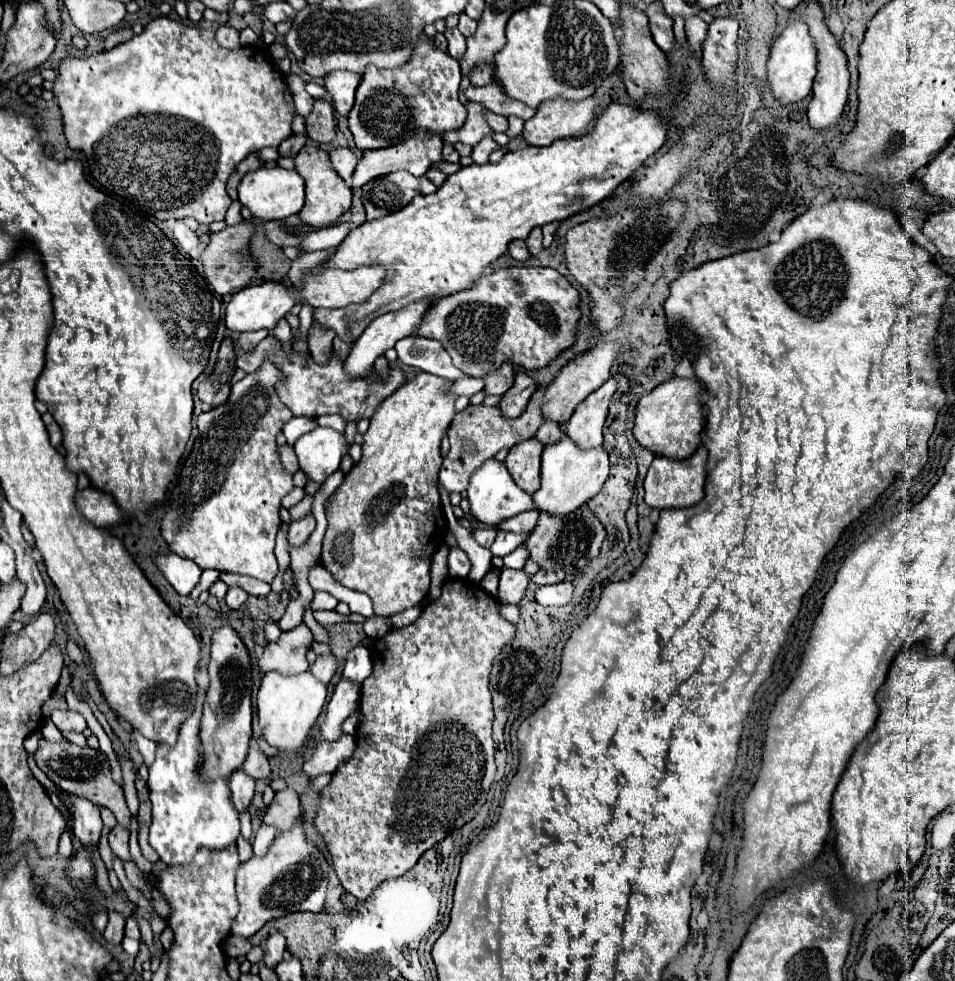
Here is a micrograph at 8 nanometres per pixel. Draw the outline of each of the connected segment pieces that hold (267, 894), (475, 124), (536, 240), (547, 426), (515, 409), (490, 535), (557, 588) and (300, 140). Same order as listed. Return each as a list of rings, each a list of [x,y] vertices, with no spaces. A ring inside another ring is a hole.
[[[299,816],[287,832],[279,832],[263,858],[249,858],[237,868],[239,914],[231,924],[231,934],[251,938],[273,918],[291,912],[323,912],[327,896],[329,862],[317,842],[305,834],[305,818]]]
[[[467,100],[465,104],[467,108],[467,122],[463,124],[461,130],[457,132],[447,132],[443,136],[443,142],[445,144],[455,144],[455,142],[463,142],[463,144],[469,144],[469,146],[475,146],[479,144],[479,140],[483,140],[485,136],[493,136],[495,132],[489,128],[487,120],[485,120],[485,114],[489,112],[483,104],[475,104],[473,100]]]
[[[533,228],[531,234],[527,236],[527,248],[533,256],[537,256],[541,250],[543,250],[543,234],[541,234],[541,228]]]
[[[550,420],[544,421],[535,435],[537,440],[545,446],[558,442],[563,436],[564,433],[561,431],[559,424]]]
[[[517,372],[515,384],[503,394],[501,400],[501,410],[505,416],[521,416],[521,412],[525,410],[531,394],[537,390],[537,382],[527,374],[527,372]]]
[[[477,528],[477,530],[473,530],[473,538],[485,548],[489,548],[493,544],[495,536],[497,536],[497,528]]]
[[[559,582],[553,586],[539,586],[535,592],[535,598],[541,606],[565,606],[573,600],[573,584],[571,582]]]
[[[293,134],[287,140],[283,140],[281,146],[277,148],[279,150],[279,156],[281,158],[295,158],[297,152],[303,148],[303,144],[305,144],[305,136],[295,136]]]

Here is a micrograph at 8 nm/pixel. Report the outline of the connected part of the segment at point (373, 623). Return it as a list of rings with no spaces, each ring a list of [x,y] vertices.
[[[371,616],[363,622],[363,628],[369,638],[381,638],[387,634],[387,630],[391,630],[391,618],[389,616]]]

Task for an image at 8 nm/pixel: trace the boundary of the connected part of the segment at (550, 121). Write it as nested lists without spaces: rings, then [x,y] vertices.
[[[597,96],[579,102],[547,100],[537,108],[537,114],[525,122],[523,138],[531,146],[549,146],[561,138],[577,138],[595,118],[595,106],[599,106]]]

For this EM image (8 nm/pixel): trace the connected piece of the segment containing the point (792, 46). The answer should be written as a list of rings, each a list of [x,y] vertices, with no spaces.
[[[791,18],[787,28],[775,38],[771,46],[771,58],[767,62],[767,76],[771,84],[773,96],[781,104],[791,104],[807,98],[811,94],[811,86],[817,74],[817,48],[815,42],[811,40],[809,28],[803,20]]]

